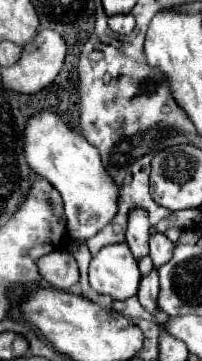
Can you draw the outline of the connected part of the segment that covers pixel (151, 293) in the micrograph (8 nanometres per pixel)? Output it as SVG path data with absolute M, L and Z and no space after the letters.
M154 266L148 276L142 276L142 278L140 278L140 288L138 288L138 294L136 294L136 296L138 296L140 304L154 316L154 320L156 320L158 324L162 324L162 322L166 322L168 316L158 310L158 304L156 304L158 290L160 290L160 288L158 288L158 270L156 270L156 266Z

